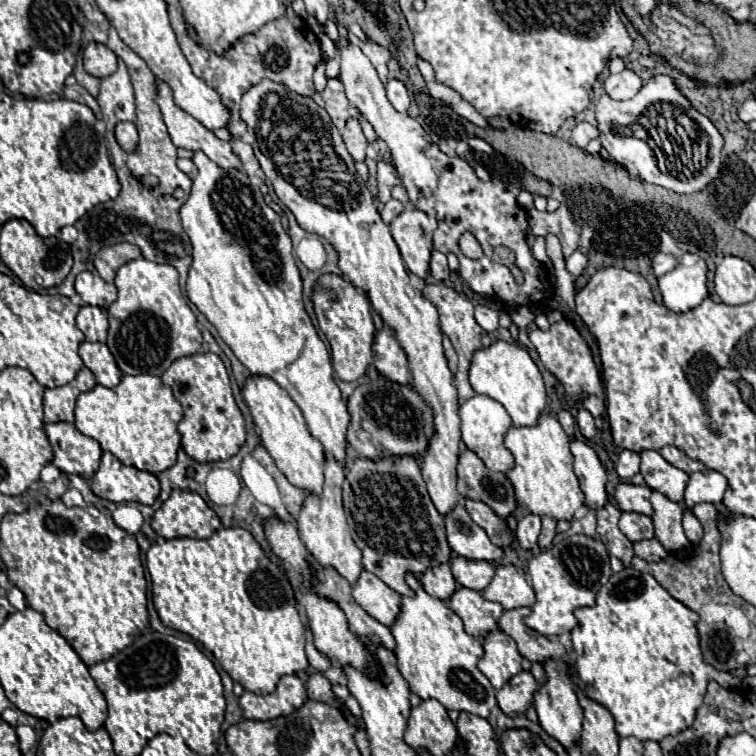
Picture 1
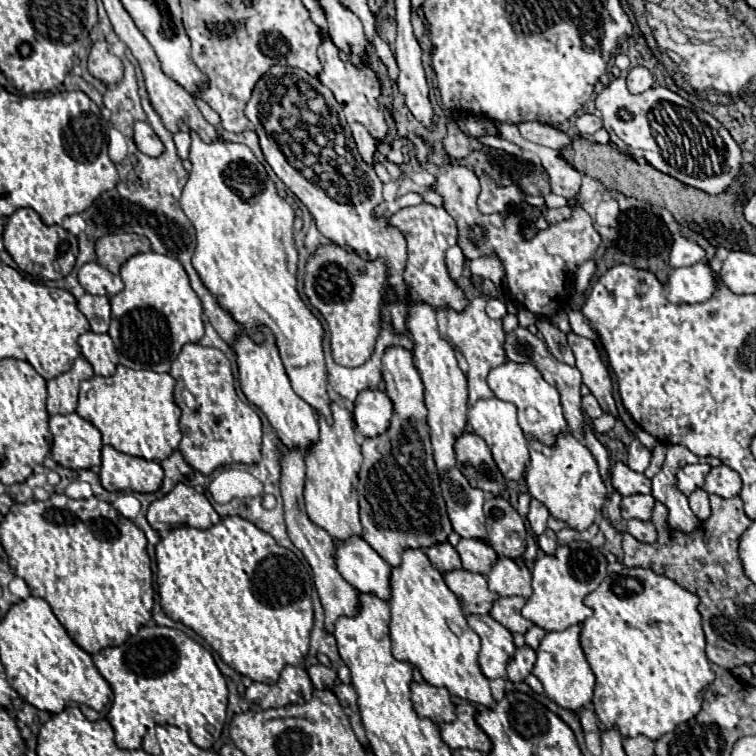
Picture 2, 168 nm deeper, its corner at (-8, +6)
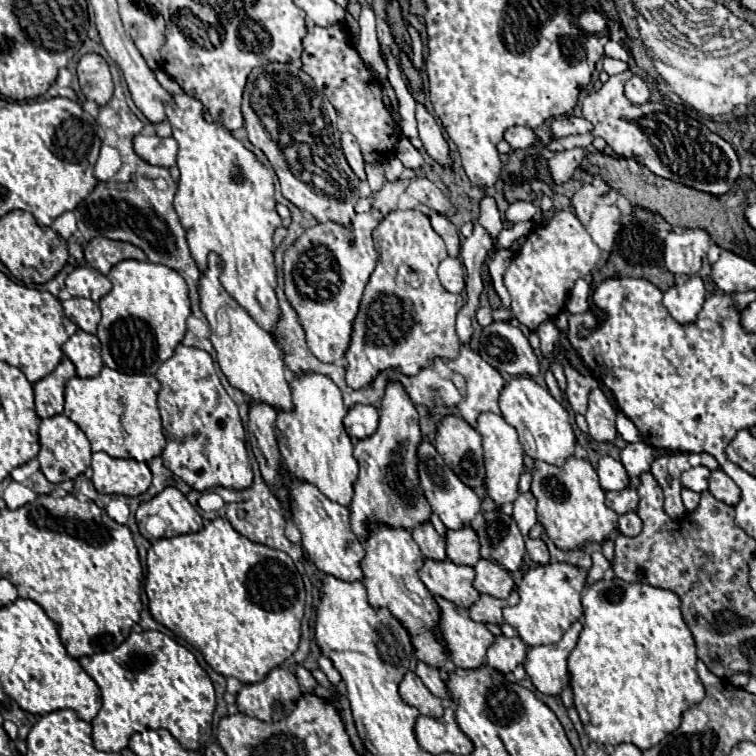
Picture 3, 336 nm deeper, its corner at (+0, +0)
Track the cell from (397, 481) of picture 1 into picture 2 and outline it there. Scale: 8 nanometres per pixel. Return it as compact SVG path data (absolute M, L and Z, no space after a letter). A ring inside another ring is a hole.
M393 346L385 350L383 356L383 380L385 392L393 402L393 418L387 432L375 438L365 438L361 444L363 466L359 472L359 482L365 488L365 498L369 506L361 506L361 538L369 542L369 546L391 566L401 564L401 552L405 548L425 548L435 542L445 542L451 534L451 522L447 518L445 500L439 488L439 472L433 462L433 450L429 442L429 426L427 426L427 408L423 402L423 382L413 364L413 354L405 348Z

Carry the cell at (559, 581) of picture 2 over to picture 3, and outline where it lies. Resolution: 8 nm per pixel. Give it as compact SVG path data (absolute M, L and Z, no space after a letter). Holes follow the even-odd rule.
M555 562L555 564L535 566L523 576L521 584L517 586L521 598L519 604L505 608L503 618L519 632L521 640L527 646L555 644L561 640L561 636L569 630L573 622L583 618L581 592L585 586L587 586L587 570L575 564Z

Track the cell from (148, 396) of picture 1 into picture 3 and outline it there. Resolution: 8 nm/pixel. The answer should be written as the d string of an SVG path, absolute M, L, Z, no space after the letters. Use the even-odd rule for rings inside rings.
M103 368L95 378L71 378L65 388L65 416L71 418L89 438L93 452L105 452L111 458L133 458L149 462L165 450L165 436L161 414L157 408L157 394L161 384L155 376L123 374Z

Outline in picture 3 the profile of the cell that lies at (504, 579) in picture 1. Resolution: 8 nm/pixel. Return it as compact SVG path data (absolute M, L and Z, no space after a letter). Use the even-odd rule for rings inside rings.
M481 558L475 566L475 574L477 576L473 580L473 586L479 594L489 594L489 596L505 600L505 598L509 598L509 594L515 586L511 574L491 560Z

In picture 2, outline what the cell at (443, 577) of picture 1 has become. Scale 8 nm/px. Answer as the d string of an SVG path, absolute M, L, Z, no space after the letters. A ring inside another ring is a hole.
M445 542L445 544L433 544L433 546L425 548L423 552L429 556L429 560L431 560L441 572L449 572L449 570L461 568L461 558L459 558L457 550L455 550L449 542Z

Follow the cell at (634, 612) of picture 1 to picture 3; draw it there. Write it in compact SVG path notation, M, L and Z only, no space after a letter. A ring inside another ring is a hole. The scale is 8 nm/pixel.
M613 578L591 584L581 604L585 620L577 646L569 654L569 674L587 736L597 744L631 742L639 750L659 744L679 728L683 712L705 696L695 670L695 640L681 618L679 596Z

